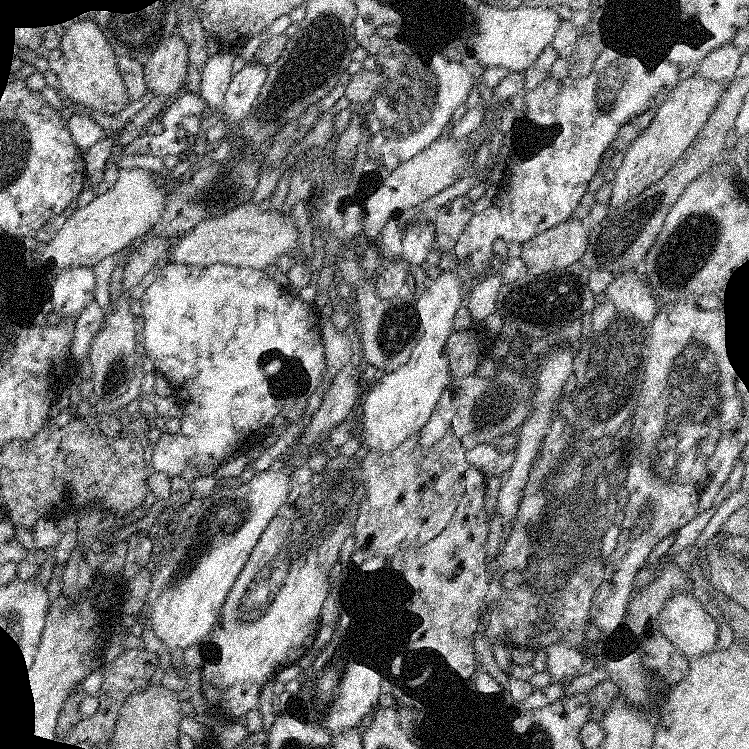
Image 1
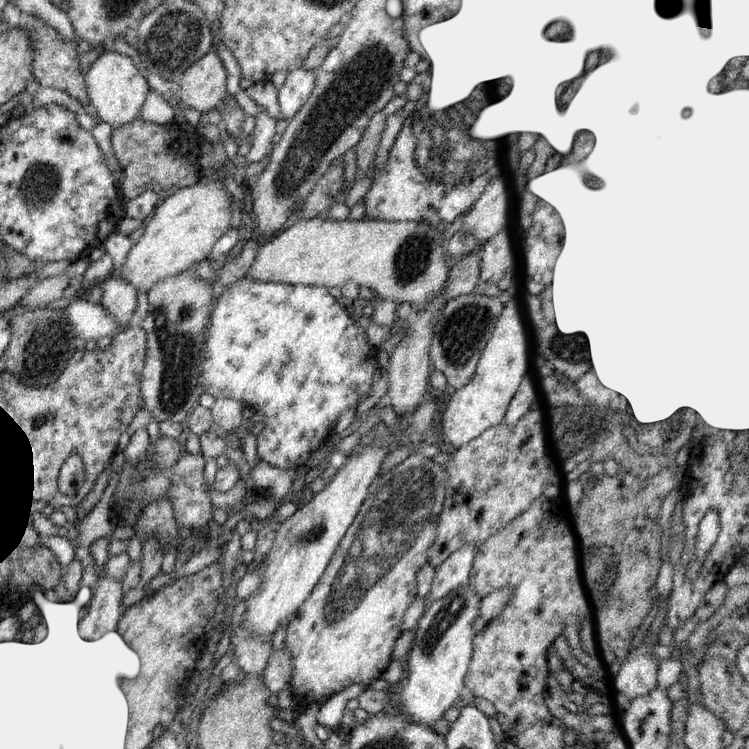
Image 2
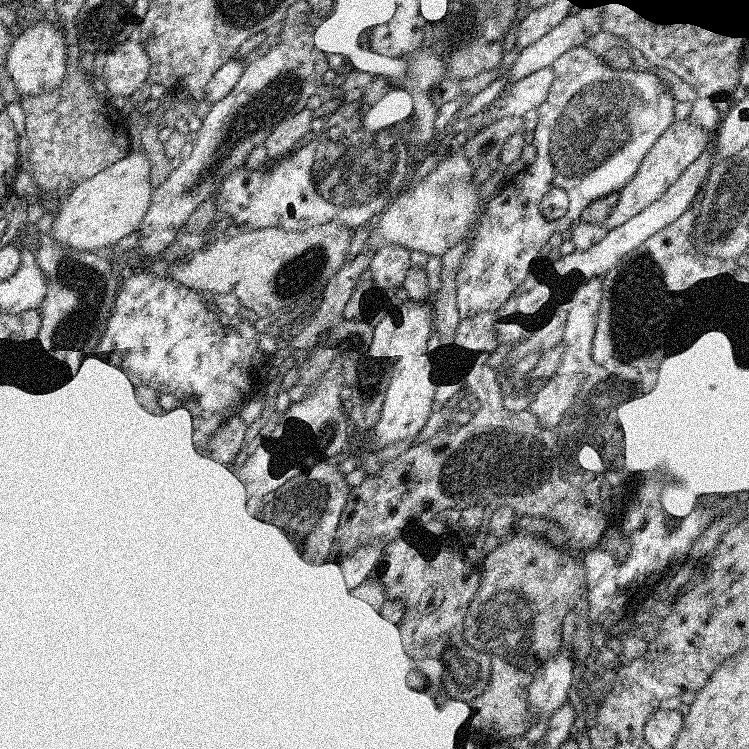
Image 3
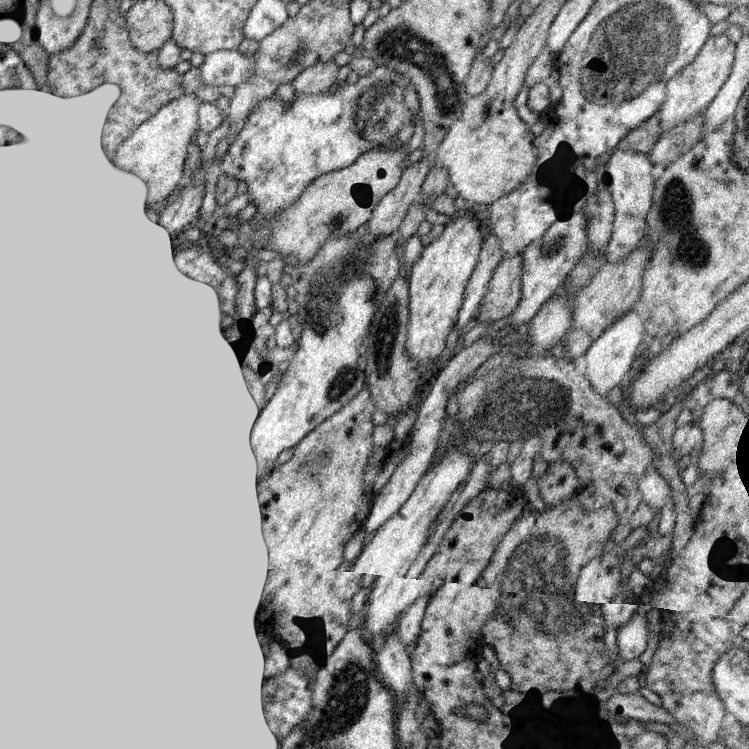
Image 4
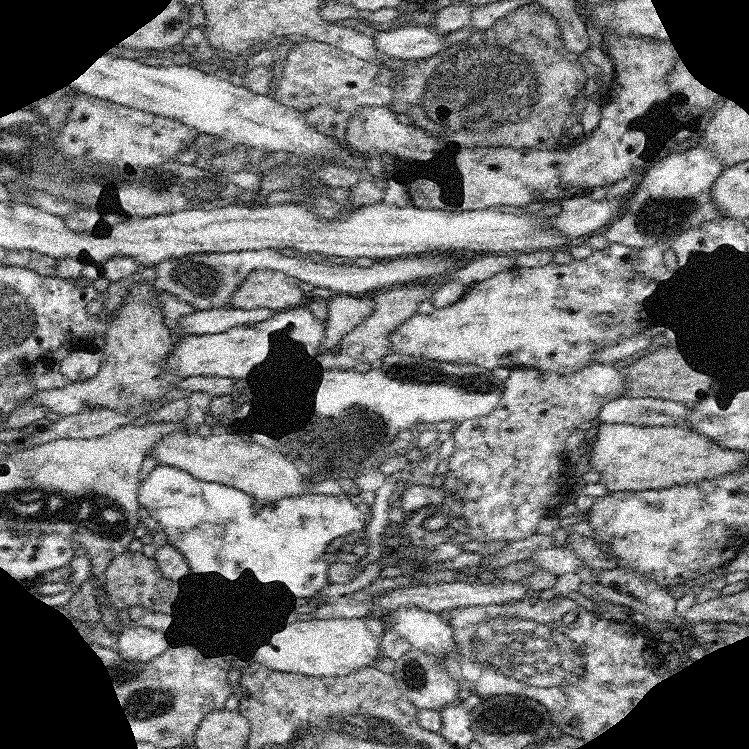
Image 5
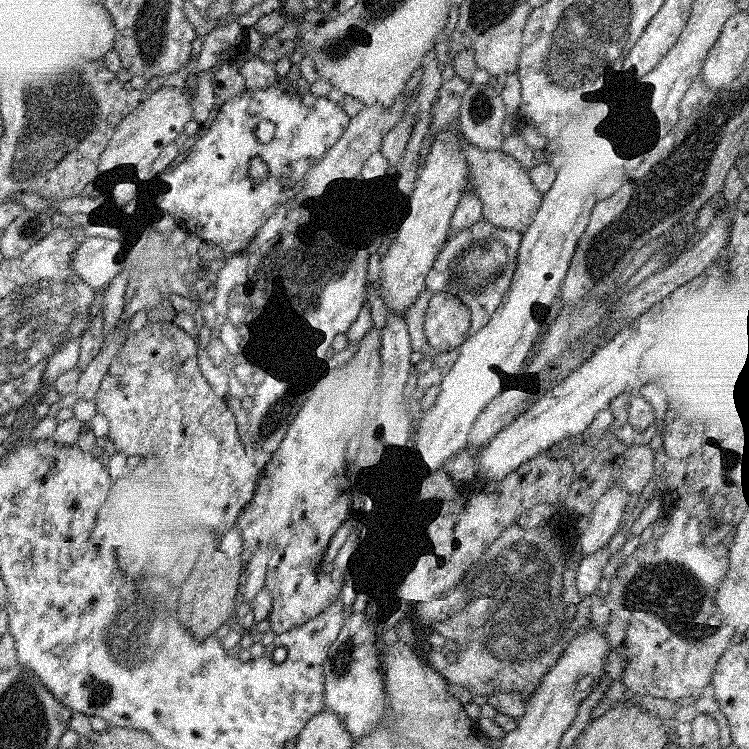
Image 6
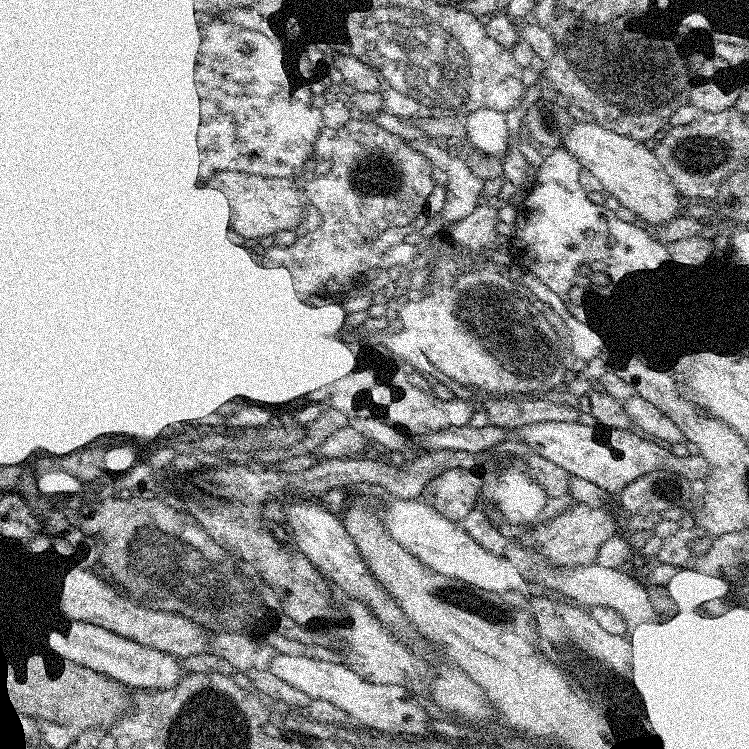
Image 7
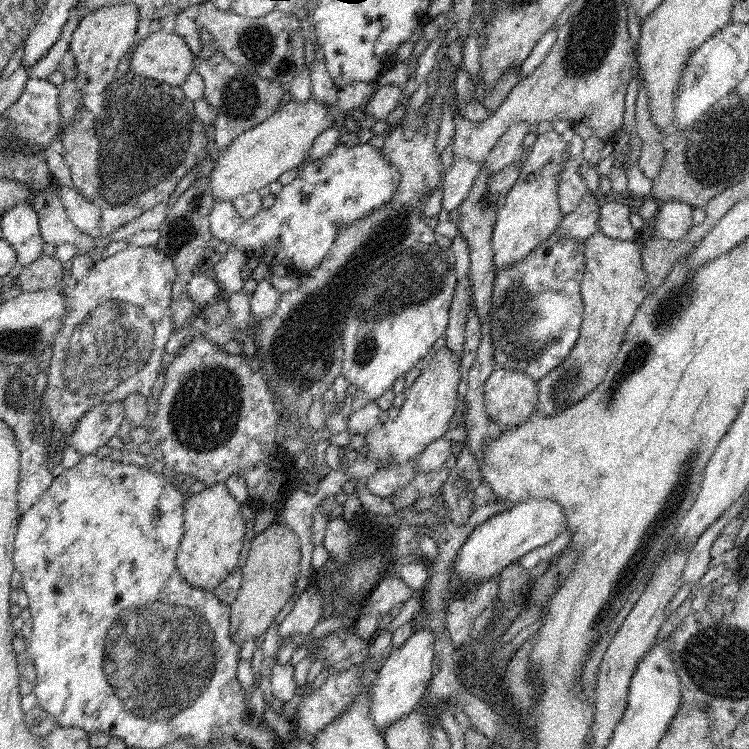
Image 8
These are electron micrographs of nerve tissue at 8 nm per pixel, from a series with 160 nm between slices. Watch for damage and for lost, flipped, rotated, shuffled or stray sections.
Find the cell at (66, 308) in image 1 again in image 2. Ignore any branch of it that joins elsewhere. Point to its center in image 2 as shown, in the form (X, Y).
(118, 296)

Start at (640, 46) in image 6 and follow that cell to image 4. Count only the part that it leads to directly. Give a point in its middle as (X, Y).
(692, 91)

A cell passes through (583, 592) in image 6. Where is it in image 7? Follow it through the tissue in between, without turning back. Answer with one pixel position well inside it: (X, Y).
(268, 684)

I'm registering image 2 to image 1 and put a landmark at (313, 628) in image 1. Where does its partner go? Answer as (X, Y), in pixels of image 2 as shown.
(389, 644)

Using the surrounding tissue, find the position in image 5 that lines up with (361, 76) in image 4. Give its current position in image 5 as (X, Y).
(152, 524)

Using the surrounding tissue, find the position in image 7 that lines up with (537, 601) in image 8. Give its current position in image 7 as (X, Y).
(245, 546)

